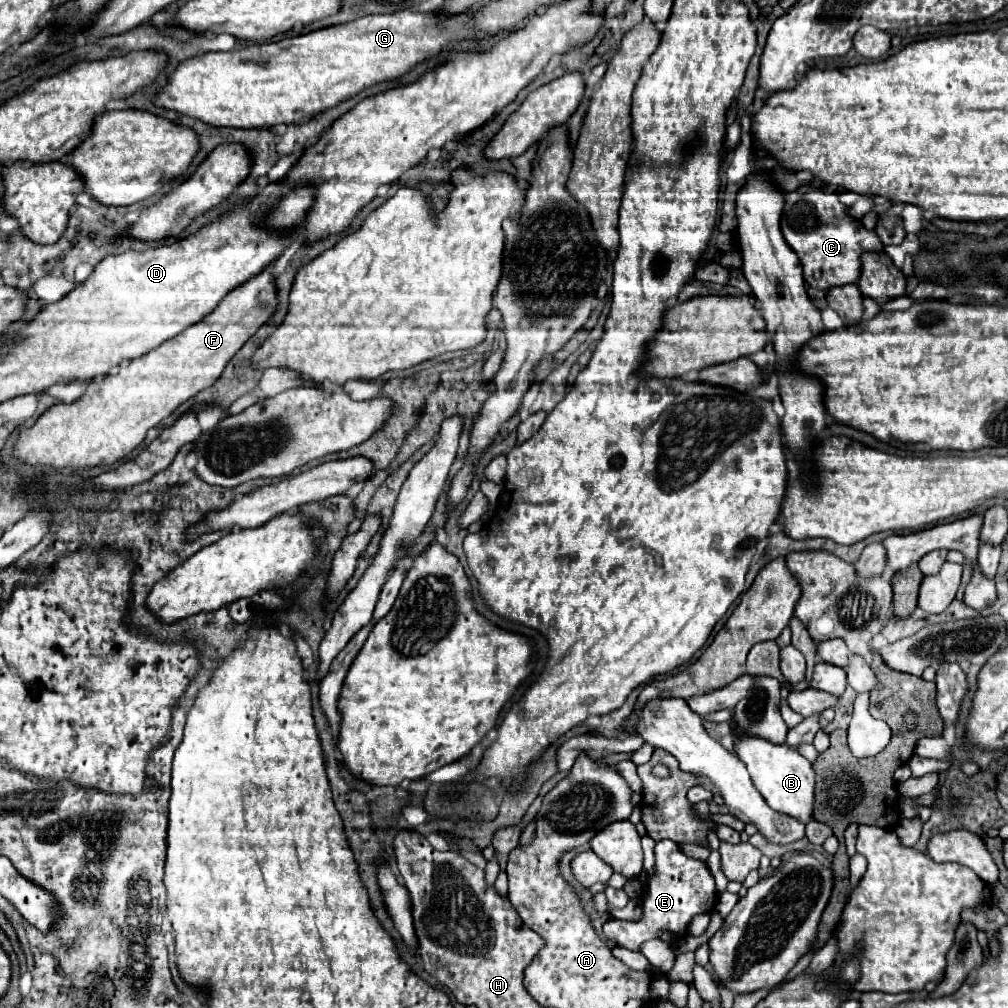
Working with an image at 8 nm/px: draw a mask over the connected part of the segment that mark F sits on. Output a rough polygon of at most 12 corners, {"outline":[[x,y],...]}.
{"outline":[[273,266],[51,406],[15,456],[119,462],[213,386],[277,308]]}

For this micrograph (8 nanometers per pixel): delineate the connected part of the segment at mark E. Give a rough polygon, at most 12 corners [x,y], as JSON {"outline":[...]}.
{"outline":[[671,840],[655,872],[637,922],[609,920],[605,938],[639,950],[667,930],[685,936],[715,906],[715,880]]}

